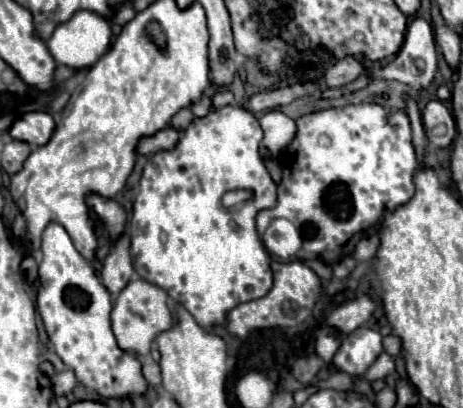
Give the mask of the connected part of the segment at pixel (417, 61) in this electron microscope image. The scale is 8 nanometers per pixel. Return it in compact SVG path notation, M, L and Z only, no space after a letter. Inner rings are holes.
M415 16L407 28L405 44L397 52L395 60L381 68L383 78L399 80L415 90L427 88L437 70L437 50L431 24Z

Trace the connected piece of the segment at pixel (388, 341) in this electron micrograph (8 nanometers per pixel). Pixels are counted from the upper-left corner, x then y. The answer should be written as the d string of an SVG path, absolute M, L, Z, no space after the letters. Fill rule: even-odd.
M385 336L383 338L383 348L391 358L397 358L403 354L403 342L397 336Z

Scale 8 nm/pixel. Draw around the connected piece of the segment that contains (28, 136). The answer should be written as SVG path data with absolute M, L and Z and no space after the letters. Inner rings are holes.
M27 112L11 124L9 136L31 146L41 146L51 138L53 128L55 122L49 112Z

